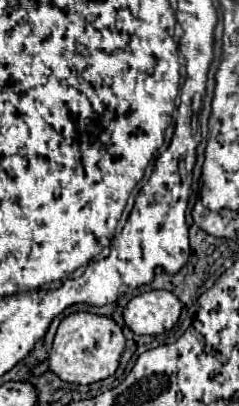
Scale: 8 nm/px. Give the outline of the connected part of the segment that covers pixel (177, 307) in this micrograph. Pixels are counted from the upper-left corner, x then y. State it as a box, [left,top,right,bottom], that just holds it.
[123,290,181,334]

